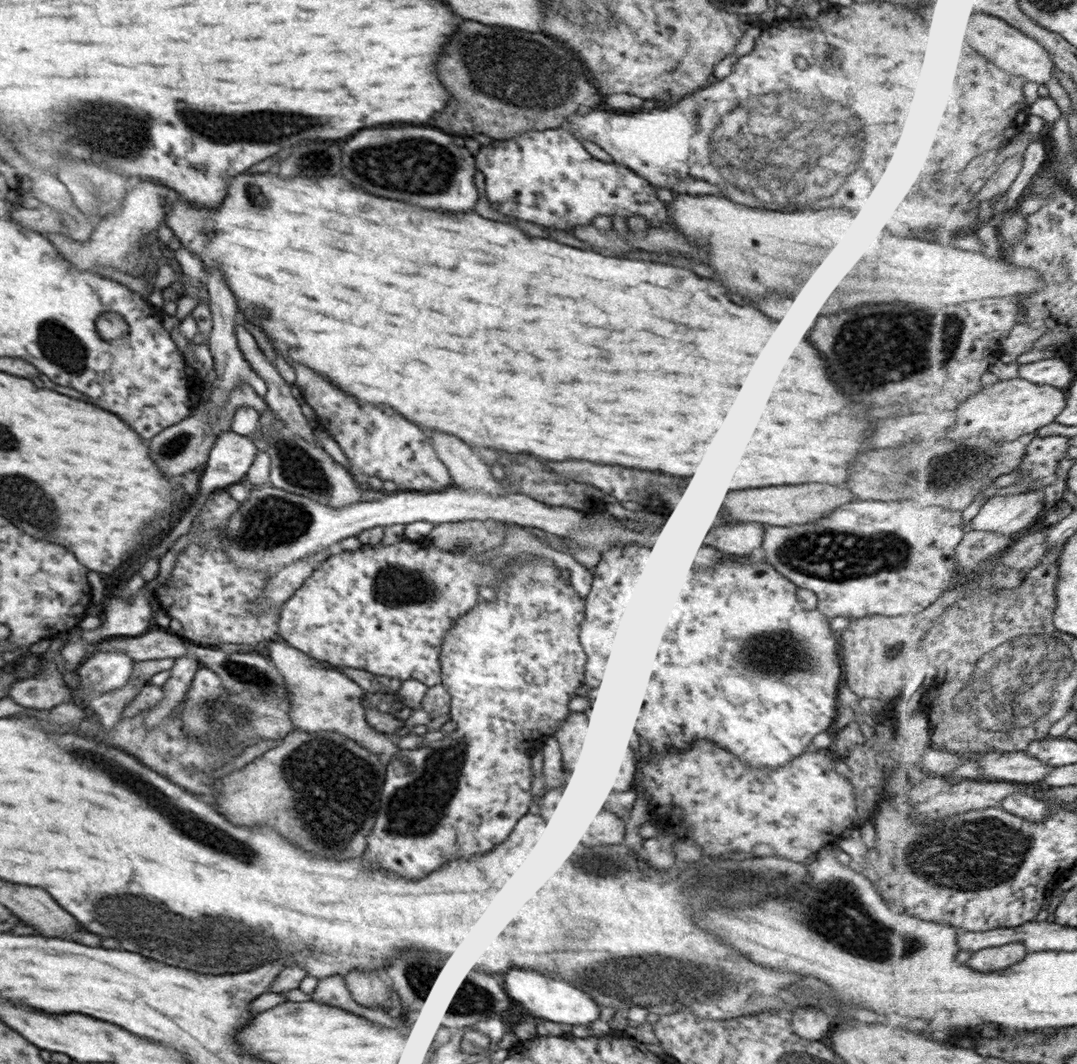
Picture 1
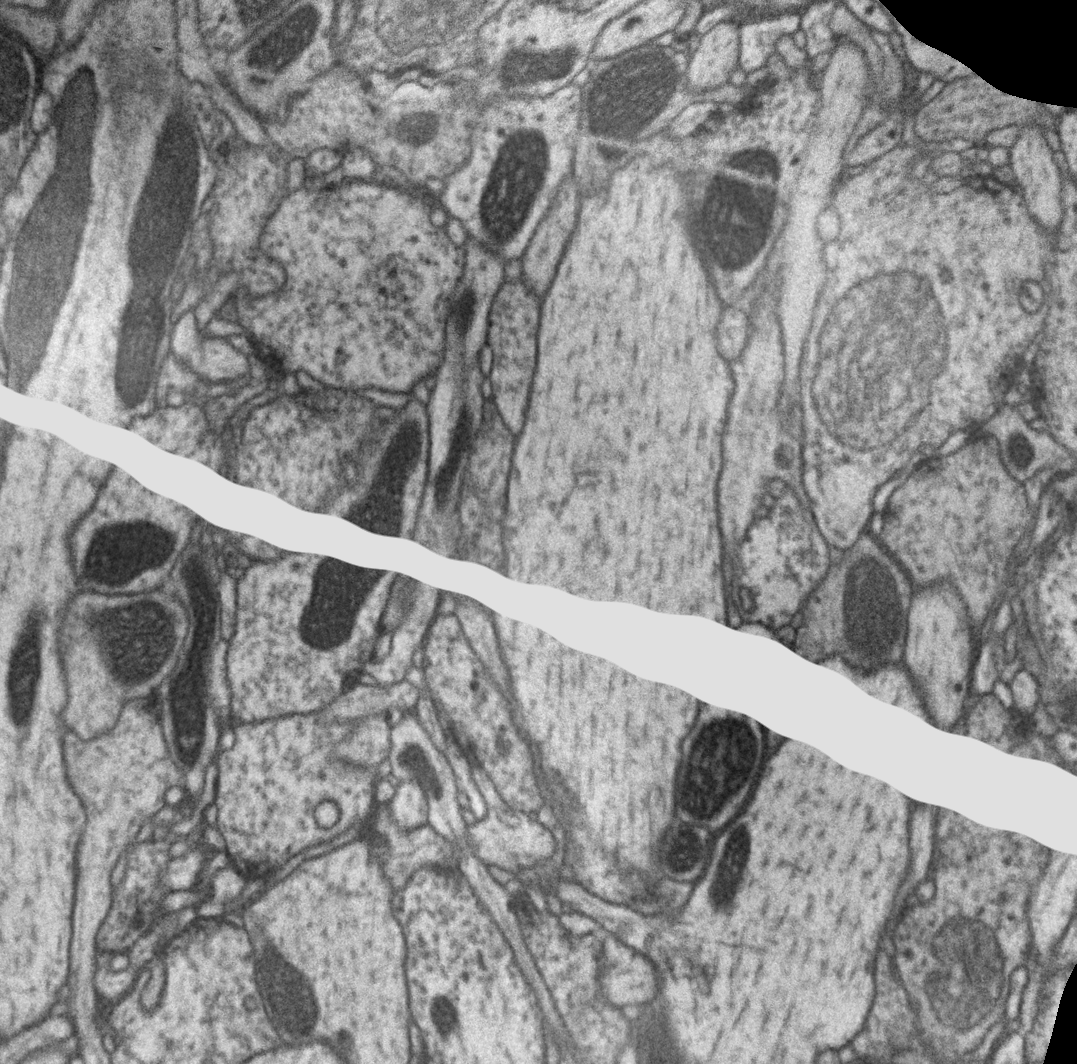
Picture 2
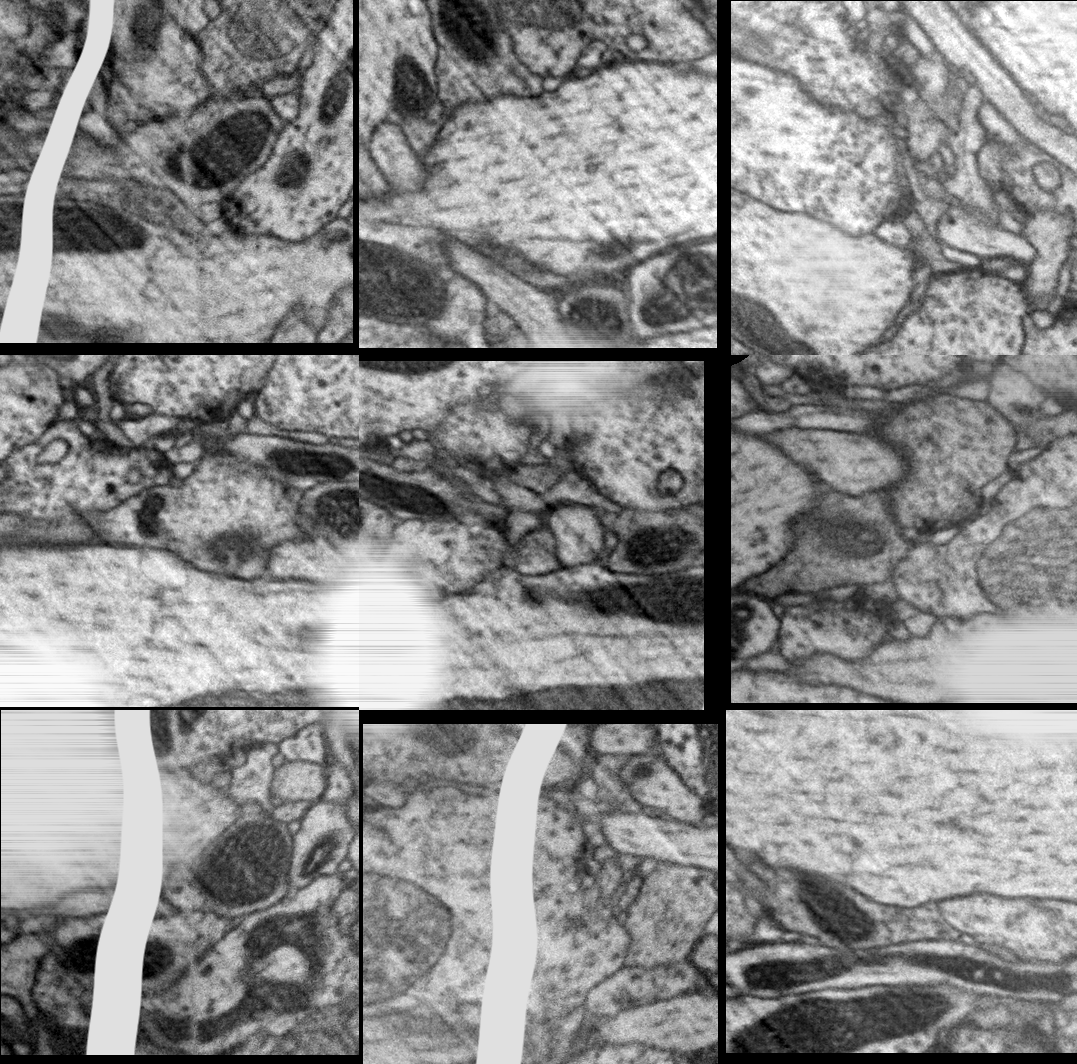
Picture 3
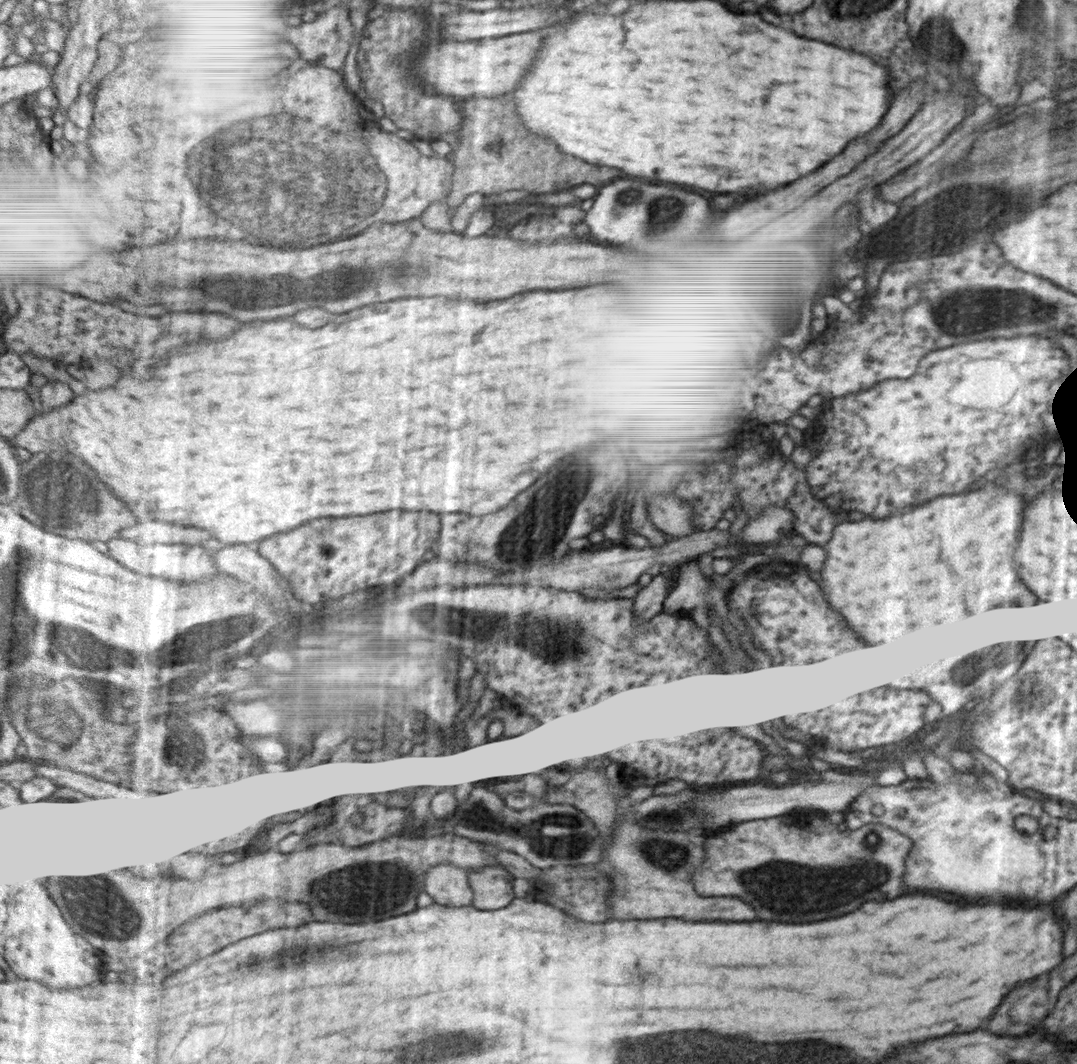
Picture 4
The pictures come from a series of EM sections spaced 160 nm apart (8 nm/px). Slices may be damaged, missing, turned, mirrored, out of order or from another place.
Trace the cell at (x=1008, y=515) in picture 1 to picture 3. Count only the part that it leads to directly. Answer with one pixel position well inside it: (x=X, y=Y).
(x=322, y=841)

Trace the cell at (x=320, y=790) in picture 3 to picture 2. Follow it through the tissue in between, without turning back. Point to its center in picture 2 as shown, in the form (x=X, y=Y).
(x=710, y=66)

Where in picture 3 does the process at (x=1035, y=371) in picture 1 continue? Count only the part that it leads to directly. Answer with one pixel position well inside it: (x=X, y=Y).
(x=307, y=745)

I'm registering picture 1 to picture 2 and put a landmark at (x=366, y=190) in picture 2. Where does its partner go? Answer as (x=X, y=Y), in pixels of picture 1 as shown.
(x=815, y=697)

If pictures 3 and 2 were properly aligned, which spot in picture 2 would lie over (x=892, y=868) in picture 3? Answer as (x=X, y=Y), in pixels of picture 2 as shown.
(x=544, y=481)

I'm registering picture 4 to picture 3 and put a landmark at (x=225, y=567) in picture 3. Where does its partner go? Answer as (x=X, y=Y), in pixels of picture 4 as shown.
(x=808, y=913)

